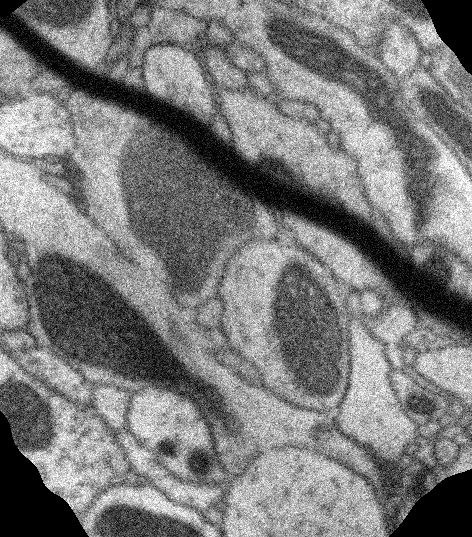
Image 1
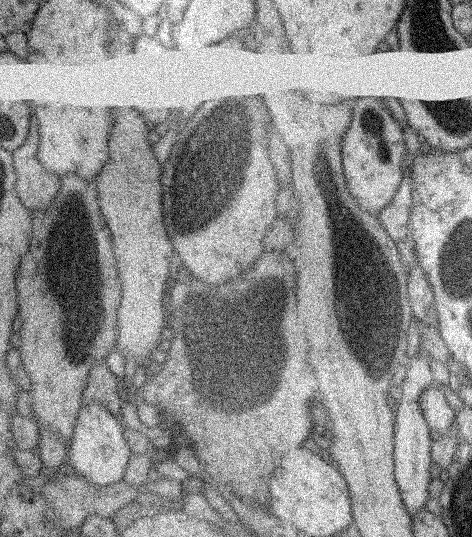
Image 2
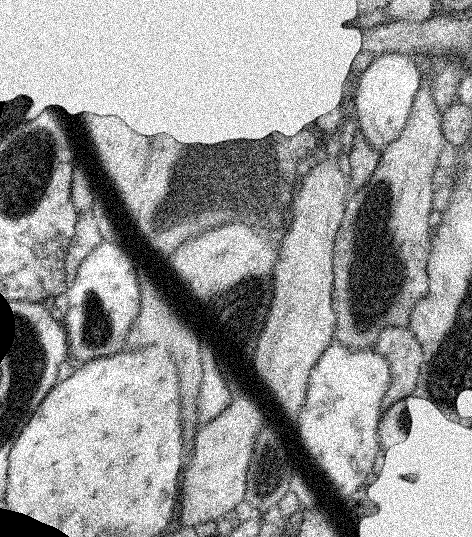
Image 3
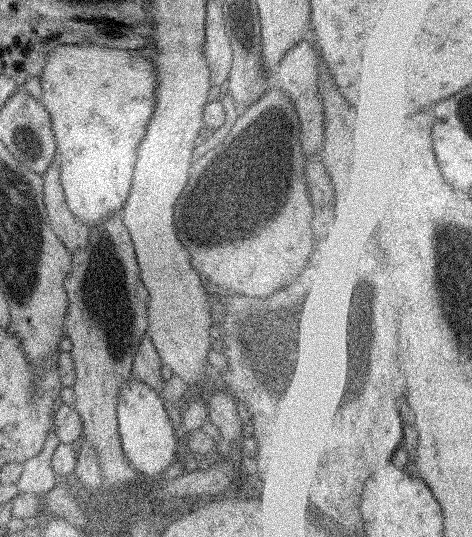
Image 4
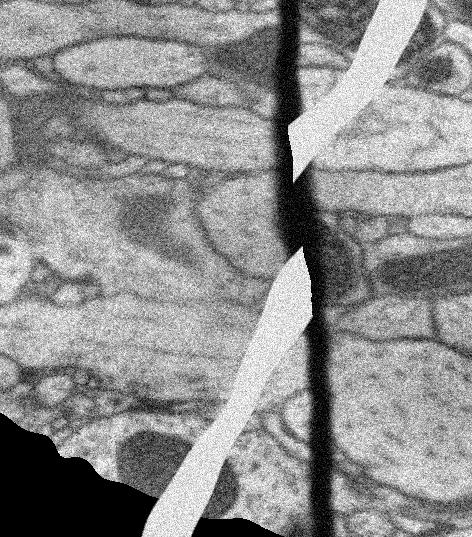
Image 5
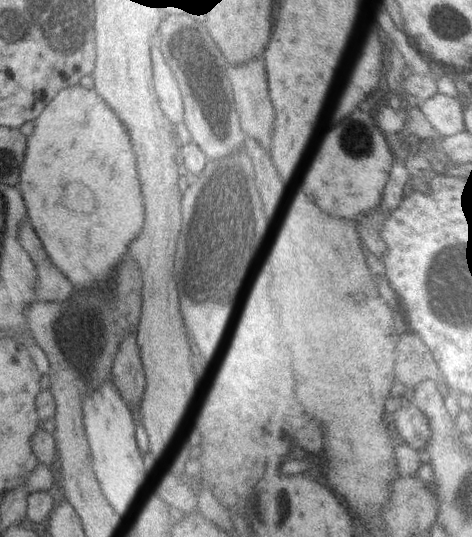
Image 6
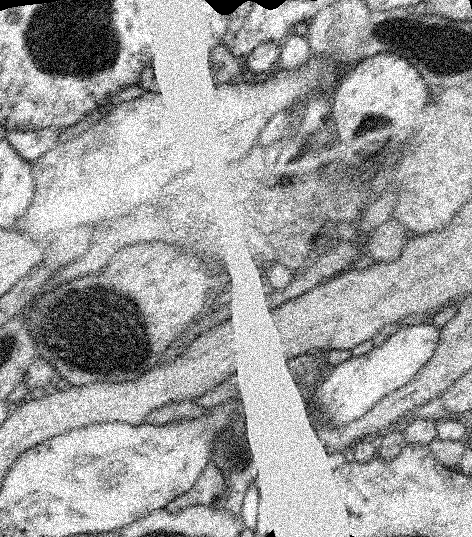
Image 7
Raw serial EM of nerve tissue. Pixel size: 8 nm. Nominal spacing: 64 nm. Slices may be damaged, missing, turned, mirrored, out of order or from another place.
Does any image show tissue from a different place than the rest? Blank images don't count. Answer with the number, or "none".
none

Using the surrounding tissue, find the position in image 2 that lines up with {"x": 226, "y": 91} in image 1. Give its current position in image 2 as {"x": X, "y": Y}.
{"x": 61, "y": 422}

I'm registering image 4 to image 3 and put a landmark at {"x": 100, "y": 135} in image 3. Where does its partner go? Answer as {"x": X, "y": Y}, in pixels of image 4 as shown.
{"x": 441, "y": 368}

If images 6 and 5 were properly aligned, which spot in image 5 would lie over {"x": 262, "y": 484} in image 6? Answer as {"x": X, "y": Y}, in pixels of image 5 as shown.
{"x": 29, "y": 238}

